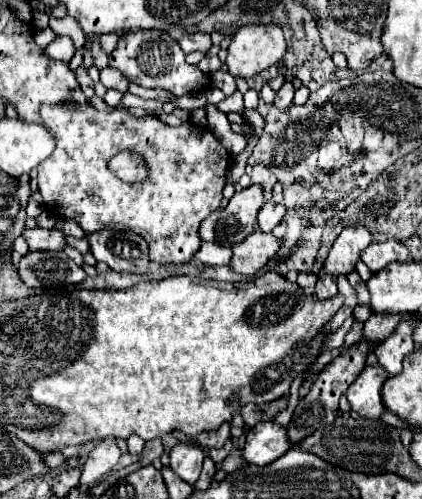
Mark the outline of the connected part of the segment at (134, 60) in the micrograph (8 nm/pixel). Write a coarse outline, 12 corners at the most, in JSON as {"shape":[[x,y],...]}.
{"shape":[[162,31],[120,37],[108,67],[174,95],[210,87]]}

